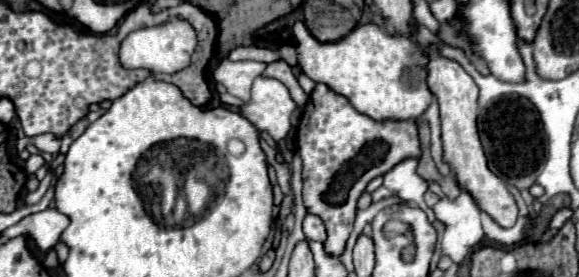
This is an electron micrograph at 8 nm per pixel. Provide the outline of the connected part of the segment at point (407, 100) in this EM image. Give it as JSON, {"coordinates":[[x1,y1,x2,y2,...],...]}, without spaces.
{"coordinates":[[301,21,295,23,293,33,299,43,301,71,345,95,357,111,371,119,417,119,433,101,433,93,427,87,427,51,409,35,389,35,381,27,367,23,355,27,345,39,321,43,309,35]]}

